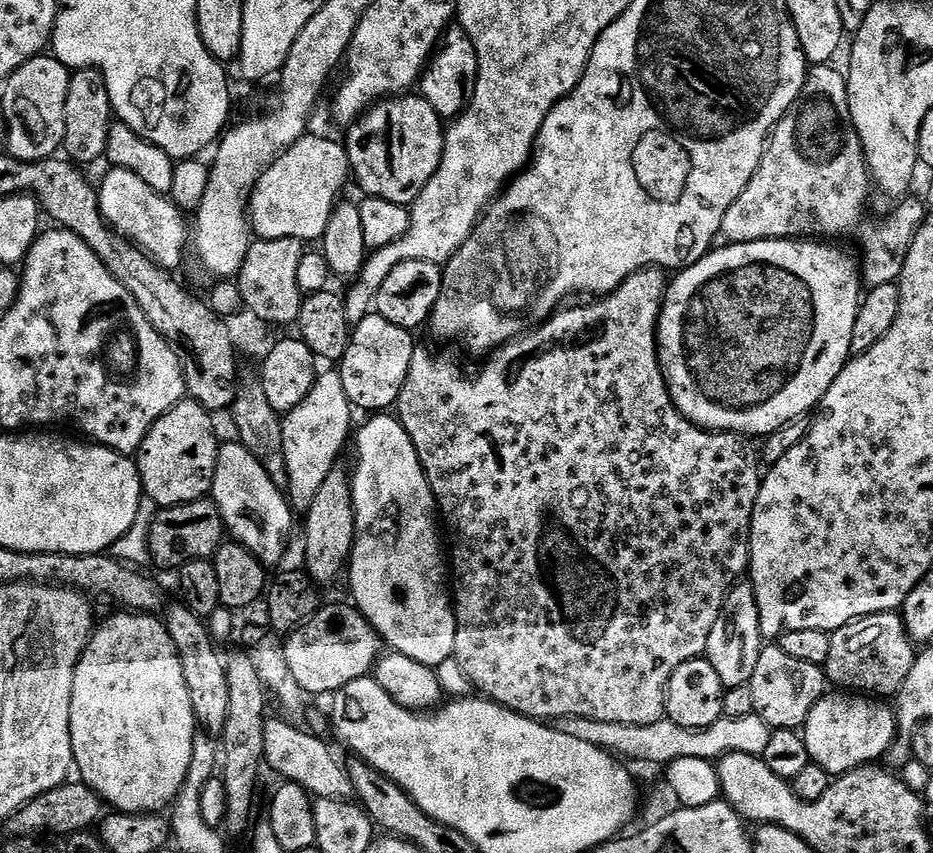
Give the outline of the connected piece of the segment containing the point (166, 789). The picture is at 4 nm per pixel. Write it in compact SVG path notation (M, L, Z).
M128 610L117 611L117 616L112 616L104 625L97 627L92 633L92 637L89 638L88 644L84 647L84 653L82 658L78 662L76 667L76 673L74 674L74 682L72 683L72 701L70 702L70 738L72 739L72 758L74 761L75 771L80 772L79 779L83 783L87 784L88 787L94 789L96 793L100 796L101 800L104 801L105 805L111 806L117 812L131 812L133 814L160 814L175 801L176 797L179 795L180 791L183 789L183 784L186 782L187 771L190 770L190 762L192 755L194 754L194 740L198 733L198 721L196 719L196 711L192 705L192 699L190 698L190 690L186 686L186 678L184 677L184 671L182 670L182 662L180 661L180 655L178 650L174 646L174 642L170 638L168 633L167 623L163 619L155 620L157 617L152 614L133 614Z

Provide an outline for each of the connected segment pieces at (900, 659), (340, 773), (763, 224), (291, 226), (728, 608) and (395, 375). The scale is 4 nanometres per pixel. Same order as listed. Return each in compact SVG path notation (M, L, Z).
M884 612L882 615L870 615L860 622L861 628L864 628L852 635L843 631L833 633L830 644L830 658L824 665L825 677L832 685L836 684L837 689L863 694L874 698L886 698L882 696L895 697L904 684L906 678L913 669L913 662L916 657L916 648L914 642L909 638L905 630L903 617L899 613Z
M274 718L265 722L264 762L285 781L302 786L309 796L316 800L351 801L356 795L352 779L348 776L347 767L336 761L334 753L328 749L328 744L319 735L295 726L293 723Z
M798 138L796 142L784 142L780 148L798 148L798 152L806 152L806 154L796 154L796 156L808 156L808 158L778 158L778 154L774 154L774 158L765 151L764 157L760 160L758 170L754 174L754 178L746 186L746 190L742 190L742 194L734 202L734 206L730 206L730 210L726 210L726 218L722 218L722 226L720 227L720 236L727 241L728 244L745 244L746 242L754 242L755 240L794 240L797 238L832 238L828 236L844 236L847 232L852 232L860 224L860 219L864 216L864 207L868 204L868 184L870 188L870 173L868 164L864 160L864 148L859 146L848 146L848 150L840 148L840 146L798 146Z
M305 134L298 142L290 145L260 175L260 181L257 182L256 189L252 191L250 201L250 228L259 239L309 242L308 240L319 241L323 237L332 217L332 211L336 209L341 199L340 191L343 190L344 183L350 180L348 149L343 143L335 144L324 136L312 135Z
M740 582L724 600L723 610L707 639L705 659L708 659L726 690L747 686L761 656L764 639L760 628L757 598L751 583Z
M379 314L351 329L338 371L353 409L360 411L361 408L364 414L380 414L399 401L412 361L412 336L409 329L394 326L394 322L384 320Z

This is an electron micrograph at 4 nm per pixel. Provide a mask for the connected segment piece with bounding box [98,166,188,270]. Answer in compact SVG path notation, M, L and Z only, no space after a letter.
M128 166L110 169L104 181L99 182L98 193L104 221L116 235L123 236L157 264L169 270L175 269L188 240L188 228L184 225L185 213L167 195L154 191Z

